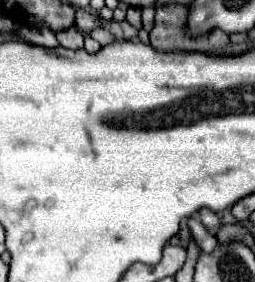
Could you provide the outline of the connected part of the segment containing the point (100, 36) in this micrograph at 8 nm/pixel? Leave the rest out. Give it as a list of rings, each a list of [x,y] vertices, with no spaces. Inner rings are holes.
[[[75,25],[70,27],[70,29],[75,29],[76,31],[79,31],[83,36],[89,35],[93,37],[93,39],[95,39],[95,41],[99,41],[101,45],[107,45],[109,41],[113,41],[113,39],[115,39],[115,35],[111,35],[111,33],[109,33],[109,31],[105,31],[103,27],[99,27],[99,29],[93,29],[93,31],[91,32],[83,32],[75,27]]]

